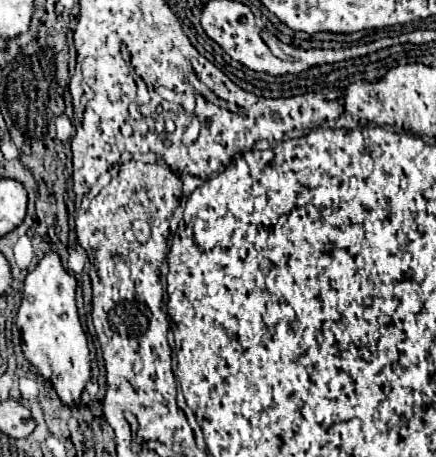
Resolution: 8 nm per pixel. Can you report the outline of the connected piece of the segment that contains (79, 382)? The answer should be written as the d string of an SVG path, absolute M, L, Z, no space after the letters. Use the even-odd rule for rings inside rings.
M55 251L45 253L45 257L37 263L33 271L25 277L25 287L23 287L23 299L21 307L17 313L17 327L21 329L21 349L29 363L41 371L45 379L51 379L53 375L57 381L53 383L57 395L61 401L69 407L73 407L79 401L81 391L85 389L87 381L91 379L91 359L89 359L89 347L87 347L87 335L81 327L77 305L75 305L75 289L77 289L77 279L69 275Z

